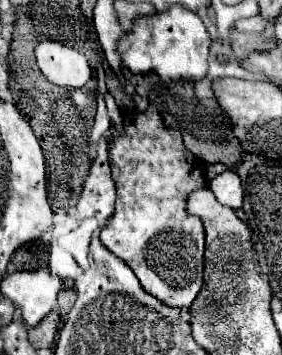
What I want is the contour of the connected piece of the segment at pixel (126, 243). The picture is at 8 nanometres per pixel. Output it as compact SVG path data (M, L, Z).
M151 104L151 106L147 108L147 112L143 112L143 114L139 114L139 112L135 112L135 114L125 114L125 128L127 128L127 134L125 134L125 136L119 136L119 134L111 128L113 140L111 140L111 146L109 146L109 154L111 154L111 172L113 172L113 180L115 180L115 186L117 186L117 204L115 204L115 214L113 214L113 218L109 220L109 224L107 224L107 226L103 228L103 232L101 232L101 244L103 244L109 252L113 252L119 260L123 260L123 262L135 272L135 276L139 278L139 282L141 282L141 286L143 286L143 290L145 290L147 294L155 296L157 300L161 300L161 302L167 304L167 306L179 306L179 308L185 306L185 308L189 308L191 302L197 298L201 286L203 286L205 228L203 228L203 222L201 222L199 216L193 216L193 214L187 212L187 196L189 196L193 190L205 186L205 168L201 168L201 164L199 164L195 158L193 158L193 160L189 158L189 150L183 146L181 132L167 130L165 124L163 124L163 120L161 120L159 110L157 110L153 104Z

